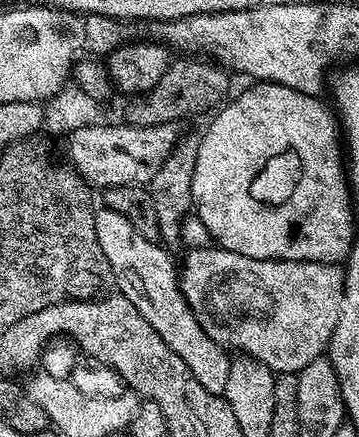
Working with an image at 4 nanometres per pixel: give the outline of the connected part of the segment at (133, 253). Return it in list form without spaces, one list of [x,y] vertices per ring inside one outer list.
[[[99,209],[94,216],[96,238],[100,240],[100,248],[104,248],[104,256],[110,265],[113,285],[118,285],[117,293],[128,299],[131,304],[148,320],[148,324],[184,360],[192,376],[208,392],[225,395],[228,384],[228,372],[232,361],[231,355],[206,334],[198,317],[190,311],[180,285],[180,270],[158,242],[140,236],[127,218],[120,216],[115,210]]]

